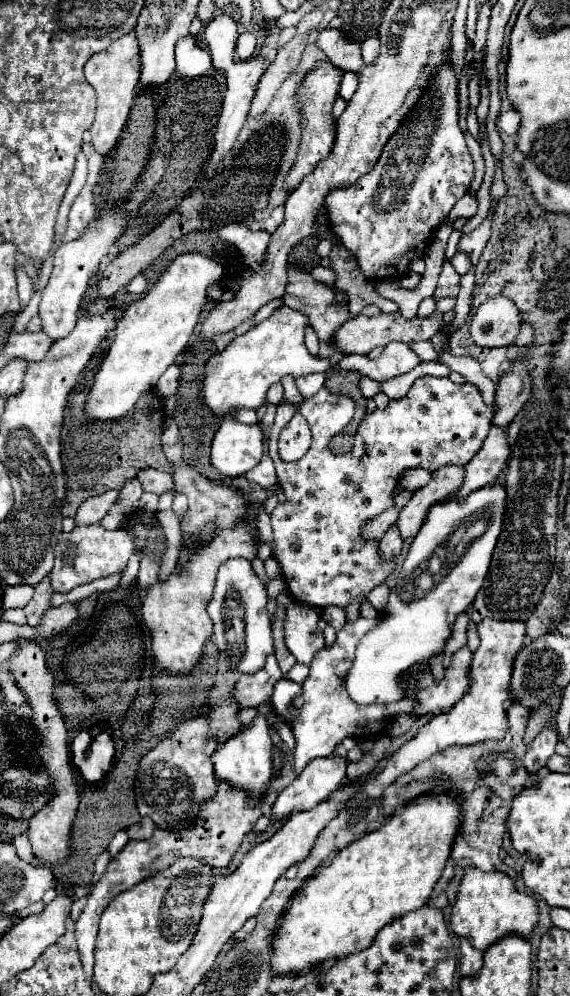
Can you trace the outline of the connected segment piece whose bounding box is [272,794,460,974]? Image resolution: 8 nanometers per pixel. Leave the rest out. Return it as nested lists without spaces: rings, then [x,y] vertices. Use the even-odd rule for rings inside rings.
[[[426,794],[420,802],[404,806],[382,824],[378,830],[362,836],[350,846],[342,848],[330,866],[324,866],[316,876],[308,878],[298,896],[294,894],[290,908],[282,918],[278,936],[274,938],[272,970],[282,972],[306,972],[314,964],[320,966],[330,958],[344,958],[348,954],[368,948],[376,934],[396,918],[418,910],[430,898],[436,882],[442,878],[446,862],[450,858],[454,838],[460,826],[460,804],[450,794]]]

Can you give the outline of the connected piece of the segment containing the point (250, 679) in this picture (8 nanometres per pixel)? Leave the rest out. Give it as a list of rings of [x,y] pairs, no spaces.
[[[270,654],[264,668],[258,670],[256,674],[244,674],[240,682],[234,688],[234,694],[240,702],[242,708],[252,708],[260,706],[266,700],[270,700],[274,684],[282,678],[282,670],[278,668],[276,656]]]

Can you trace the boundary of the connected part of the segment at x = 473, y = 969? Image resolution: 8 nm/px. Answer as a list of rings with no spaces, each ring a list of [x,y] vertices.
[[[460,938],[460,972],[462,972],[462,976],[478,974],[482,964],[484,964],[482,952],[472,948],[472,944],[466,938]]]

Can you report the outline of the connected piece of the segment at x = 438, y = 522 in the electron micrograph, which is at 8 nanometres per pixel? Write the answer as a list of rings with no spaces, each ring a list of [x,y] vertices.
[[[492,482],[478,492],[470,492],[466,498],[450,498],[430,508],[426,522],[410,544],[402,572],[398,572],[398,586],[388,594],[386,620],[366,632],[362,642],[358,642],[356,658],[346,678],[348,696],[356,704],[398,702],[404,696],[400,674],[416,666],[430,666],[430,658],[444,652],[456,616],[470,608],[482,588],[494,546],[502,532],[504,504],[506,486]]]

